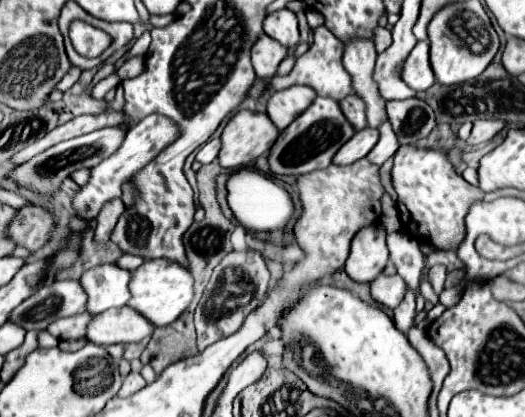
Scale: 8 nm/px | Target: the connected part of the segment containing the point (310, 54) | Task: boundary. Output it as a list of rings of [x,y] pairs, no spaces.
[[[320,26],[314,30],[312,46],[296,60],[296,66],[292,68],[292,72],[288,76],[274,76],[270,82],[270,88],[284,90],[284,88],[290,88],[292,84],[306,84],[314,88],[318,96],[330,96],[332,100],[342,100],[352,92],[352,86],[350,86],[352,78],[342,66],[342,52],[344,52],[344,44],[326,26]]]

